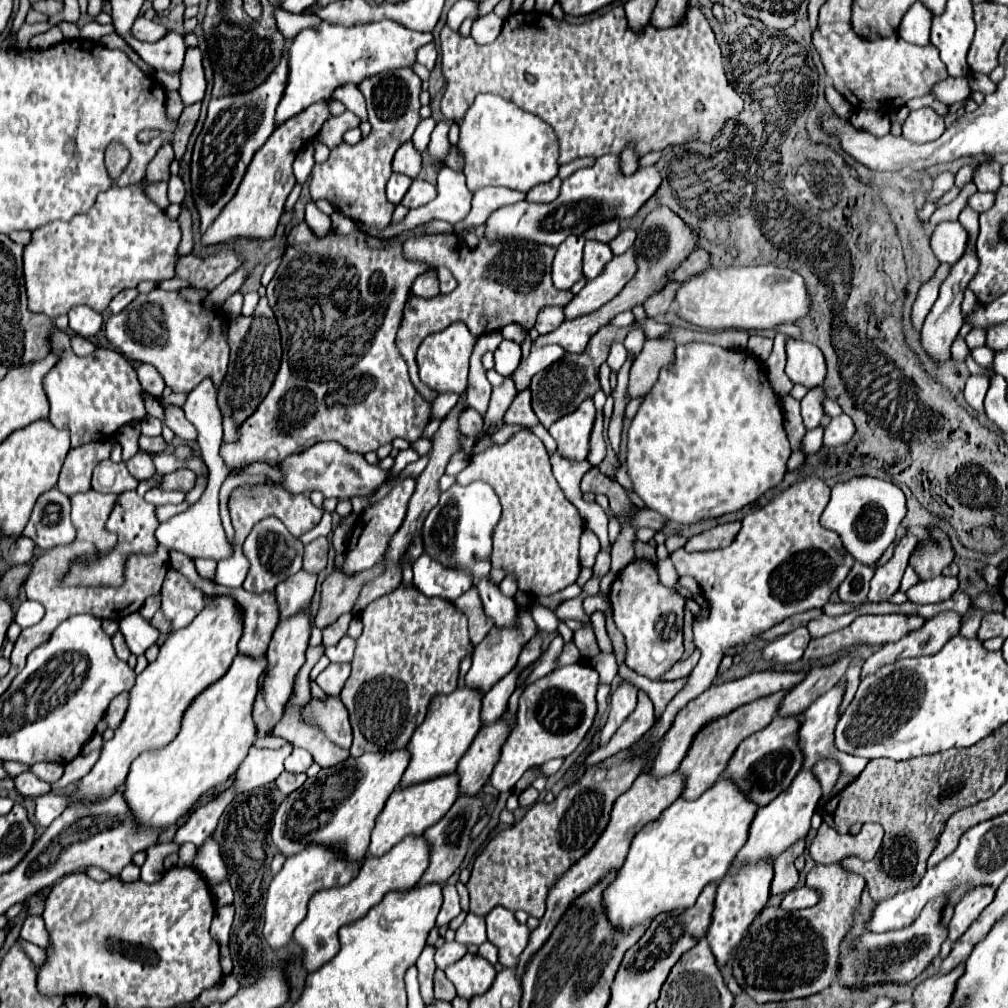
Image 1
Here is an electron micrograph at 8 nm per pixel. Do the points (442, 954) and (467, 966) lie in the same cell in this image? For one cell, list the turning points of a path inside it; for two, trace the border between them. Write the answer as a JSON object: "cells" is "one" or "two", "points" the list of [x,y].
{"cells":"two","points":[[444,970],[446,970],[450,965],[452,965],[452,963],[456,963],[456,961],[462,959],[462,957],[464,957],[464,955],[467,952]]}

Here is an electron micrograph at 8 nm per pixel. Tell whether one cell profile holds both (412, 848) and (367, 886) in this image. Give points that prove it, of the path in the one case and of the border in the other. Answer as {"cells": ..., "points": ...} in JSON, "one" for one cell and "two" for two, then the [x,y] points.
{"cells":"one","points":[[387,864]]}

